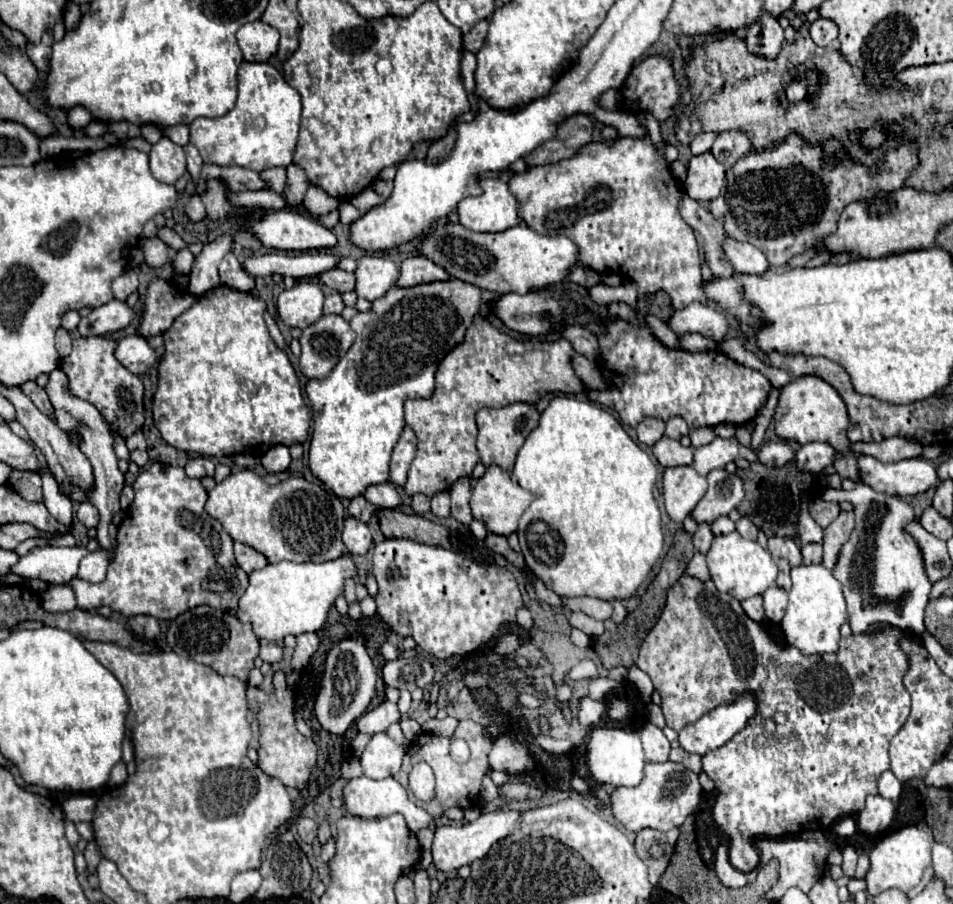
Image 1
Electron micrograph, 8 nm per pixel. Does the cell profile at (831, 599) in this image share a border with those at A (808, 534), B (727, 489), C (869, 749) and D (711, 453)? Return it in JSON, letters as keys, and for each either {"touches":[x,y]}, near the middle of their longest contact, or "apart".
{"A":"apart","B":"apart","C":{"touches":[814,653]},"D":"apart"}

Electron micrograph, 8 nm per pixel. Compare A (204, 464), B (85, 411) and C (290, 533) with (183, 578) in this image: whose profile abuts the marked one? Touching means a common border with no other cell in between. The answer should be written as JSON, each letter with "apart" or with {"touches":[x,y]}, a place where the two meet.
{"A":{"touches":[190,476]},"B":{"touches":[116,543]},"C":{"touches":[217,520]}}

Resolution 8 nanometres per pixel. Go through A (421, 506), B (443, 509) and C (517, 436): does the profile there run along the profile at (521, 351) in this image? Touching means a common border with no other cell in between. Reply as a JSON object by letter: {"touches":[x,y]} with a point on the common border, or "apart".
{"A":{"touches":[421,493]},"B":{"touches":[439,492]},"C":{"touches":[492,407]}}

